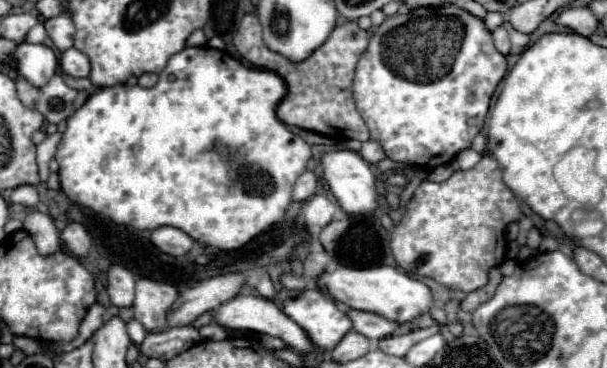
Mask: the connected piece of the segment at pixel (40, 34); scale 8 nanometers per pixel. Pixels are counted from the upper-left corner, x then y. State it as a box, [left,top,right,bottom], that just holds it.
[26,22,46,42]

